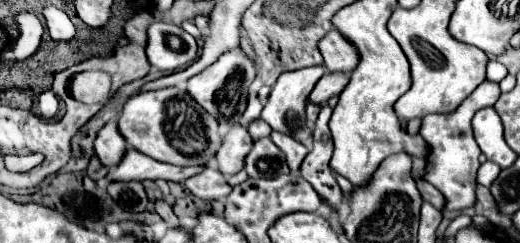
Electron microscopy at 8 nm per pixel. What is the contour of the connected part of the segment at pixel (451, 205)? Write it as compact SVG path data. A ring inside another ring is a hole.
M485 80L483 84L479 84L475 88L475 92L451 114L429 114L423 118L421 122L421 130L419 134L425 138L425 142L429 144L429 156L427 156L427 168L425 168L425 180L429 184L433 184L435 188L439 188L439 192L443 192L445 198L445 206L443 210L451 210L451 212L463 212L467 208L471 208L475 204L475 176L479 170L479 146L473 138L473 130L471 130L471 118L477 110L493 106L499 98L501 90L497 82L489 82Z

